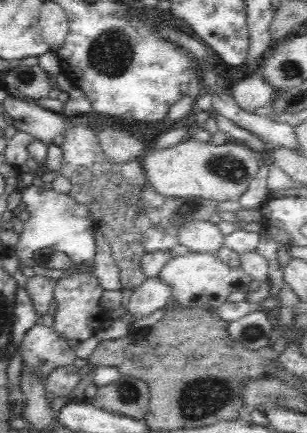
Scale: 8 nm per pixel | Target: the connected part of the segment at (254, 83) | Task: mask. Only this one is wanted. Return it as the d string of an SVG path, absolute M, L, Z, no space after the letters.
M253 72L231 83L227 92L241 110L255 111L257 108L271 105L274 88L267 84L260 72Z

